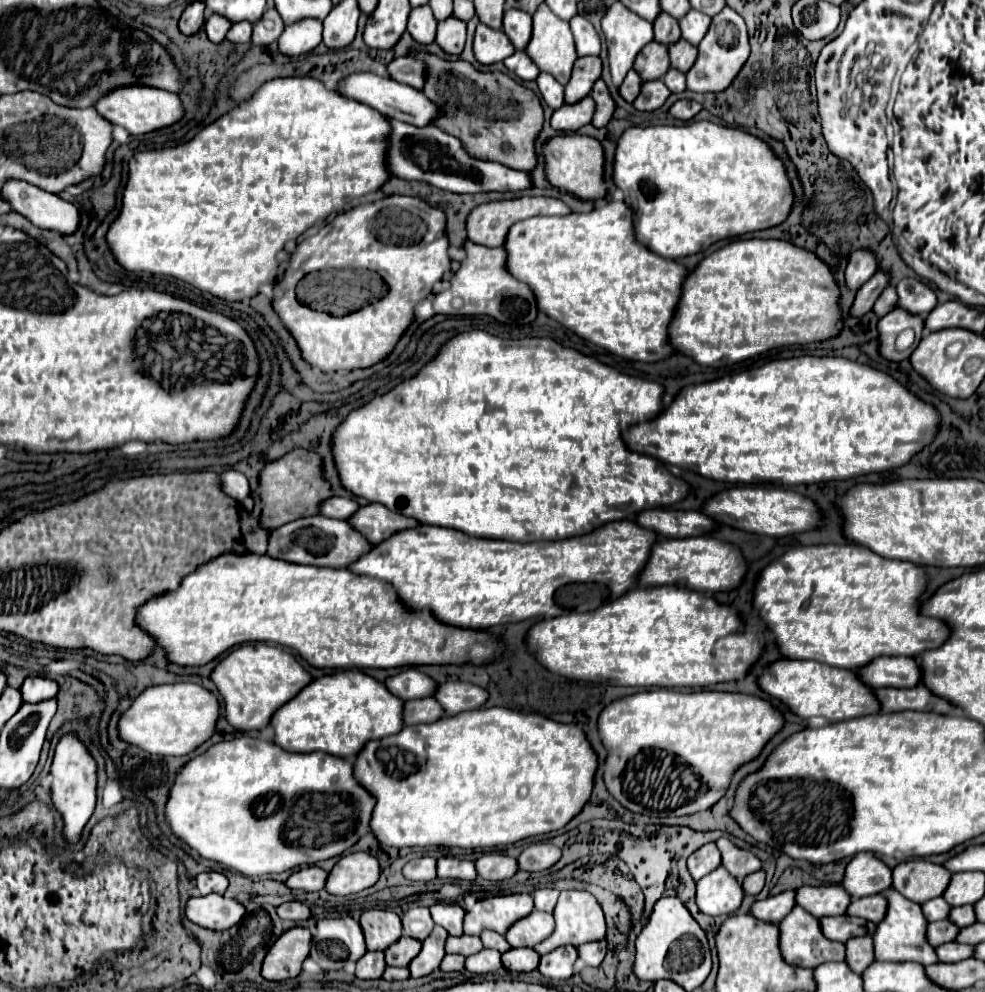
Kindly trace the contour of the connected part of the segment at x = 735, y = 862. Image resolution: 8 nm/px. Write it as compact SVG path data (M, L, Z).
M719 838L717 846L719 846L721 856L723 856L723 866L737 880L743 880L747 874L751 874L751 872L755 872L755 870L761 868L761 860L753 852L735 846L729 838Z

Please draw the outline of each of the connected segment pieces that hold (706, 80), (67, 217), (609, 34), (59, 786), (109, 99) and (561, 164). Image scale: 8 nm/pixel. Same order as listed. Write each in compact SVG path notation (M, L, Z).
M725 6L723 12L713 16L709 32L705 34L705 38L699 44L697 62L687 72L687 88L691 92L723 92L723 90L727 90L727 86L731 86L731 82L735 80L735 76L739 74L743 64L747 62L749 52L751 52L749 34L747 34L747 26L745 26L743 18L735 10Z
M9 180L3 186L1 196L13 206L15 212L29 218L39 228L55 230L69 236L75 234L81 224L79 210L71 202L49 194L33 184Z
M615 2L601 20L605 32L613 84L621 86L625 74L631 70L635 56L653 40L653 24L631 12L621 2Z
M67 732L59 740L57 750L55 750L55 758L53 758L53 764L51 764L51 774L53 774L53 784L51 784L53 804L65 820L65 838L69 842L77 842L79 836L81 836L83 826L89 822L89 818L95 810L97 762L75 732Z
M129 86L129 88L113 90L95 104L95 110L99 110L99 114L103 118L107 118L111 124L123 126L125 130L129 130L135 136L167 128L167 126L179 122L185 114L183 102L179 100L177 94L159 90L159 88L149 88L149 86Z
M563 134L555 136L545 144L545 160L547 160L547 180L581 200L603 200L609 192L609 186L603 178L605 154L599 140L581 134Z

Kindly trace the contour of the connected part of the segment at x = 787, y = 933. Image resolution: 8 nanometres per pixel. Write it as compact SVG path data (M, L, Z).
M795 908L781 920L779 928L783 958L793 966L815 968L819 964L845 958L845 944L823 938L819 918L807 914L807 910Z

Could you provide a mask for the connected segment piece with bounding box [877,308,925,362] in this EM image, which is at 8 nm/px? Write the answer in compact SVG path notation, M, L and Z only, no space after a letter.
M893 308L887 316L883 316L877 324L879 330L879 342L881 342L881 354L889 360L903 360L909 356L909 352L897 352L895 350L895 338L899 332L907 330L907 328L915 328L917 334L917 342L921 338L923 332L923 322L925 318L919 314L909 314L903 308Z

